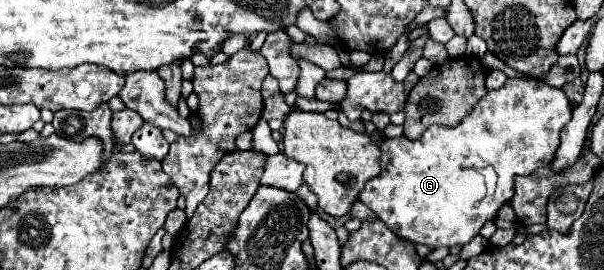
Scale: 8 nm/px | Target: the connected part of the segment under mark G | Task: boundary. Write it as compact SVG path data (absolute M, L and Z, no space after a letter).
M507 79L501 89L489 91L457 127L431 125L417 141L407 137L381 141L381 173L365 184L359 199L401 239L429 247L465 245L511 201L517 175L531 175L553 161L559 133L569 123L571 111L571 101L561 89L531 79Z

